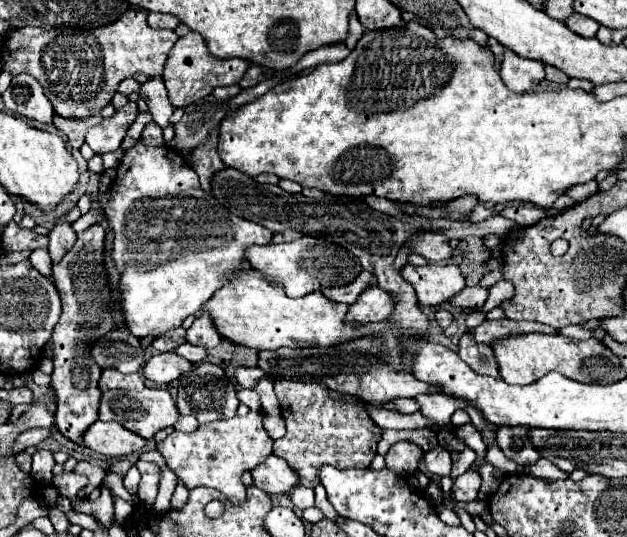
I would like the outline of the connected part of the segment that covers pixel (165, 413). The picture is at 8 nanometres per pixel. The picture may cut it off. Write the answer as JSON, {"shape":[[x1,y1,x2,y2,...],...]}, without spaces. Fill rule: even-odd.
{"shape":[[109,389,101,395,101,407,99,407,99,419,101,421,117,421,125,429,141,435,143,439,151,439,159,429,175,425,179,417,179,411,169,395,167,389,143,389,141,393,125,391,125,389]]}

